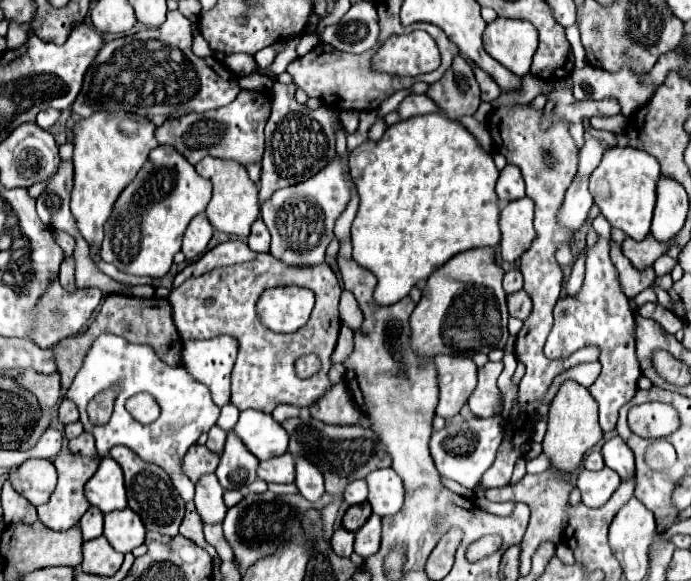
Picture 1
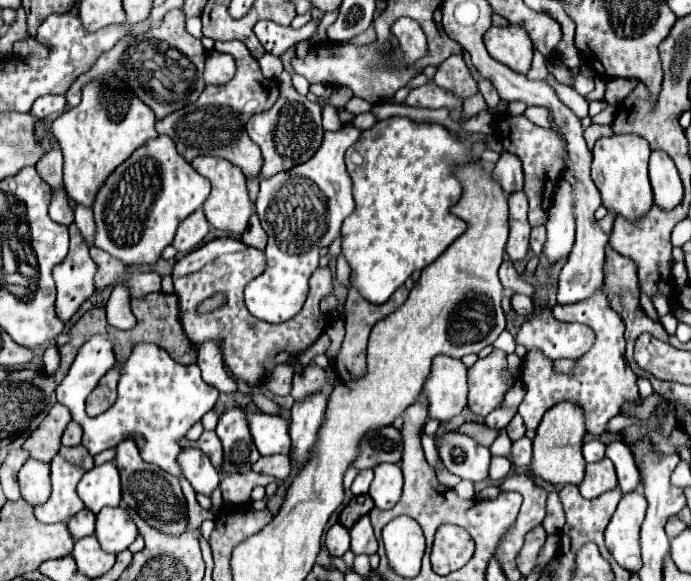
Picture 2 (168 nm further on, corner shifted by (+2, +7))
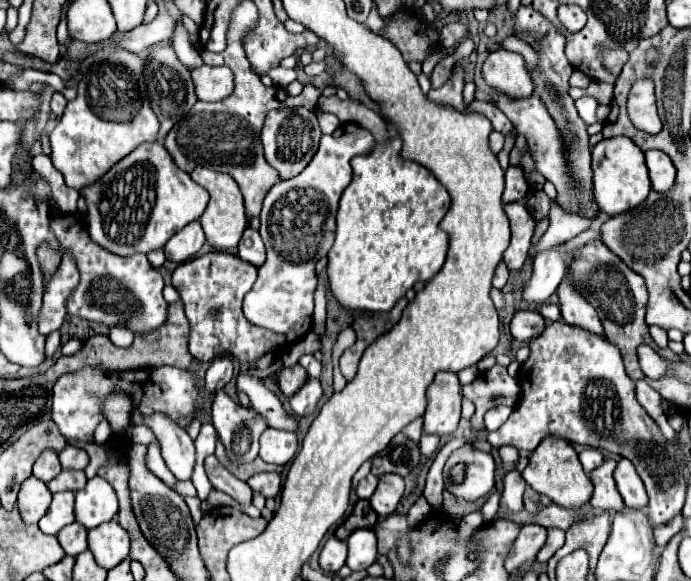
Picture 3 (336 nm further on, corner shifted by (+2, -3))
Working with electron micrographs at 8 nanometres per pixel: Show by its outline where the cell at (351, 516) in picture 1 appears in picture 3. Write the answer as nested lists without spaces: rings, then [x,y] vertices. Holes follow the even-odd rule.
[[[363,499],[357,501],[357,505],[353,507],[351,515],[337,527],[335,531],[335,537],[337,539],[347,539],[355,529],[361,529],[361,527],[373,527],[377,523],[377,513],[371,509],[371,505]]]

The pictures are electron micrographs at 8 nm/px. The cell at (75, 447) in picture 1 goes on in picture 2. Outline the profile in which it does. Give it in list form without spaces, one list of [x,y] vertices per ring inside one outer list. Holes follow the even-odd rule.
[[[77,445],[77,447],[61,447],[59,455],[65,457],[65,461],[69,461],[73,465],[79,465],[85,471],[93,469],[93,457],[89,455],[89,451],[83,445]]]

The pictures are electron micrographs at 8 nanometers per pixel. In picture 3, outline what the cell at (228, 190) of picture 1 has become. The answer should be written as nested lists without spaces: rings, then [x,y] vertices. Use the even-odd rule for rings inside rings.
[[[195,167],[191,173],[191,179],[195,183],[199,183],[201,187],[205,187],[211,195],[211,201],[209,201],[205,213],[201,215],[201,225],[207,235],[207,243],[211,243],[211,247],[217,251],[235,249],[247,227],[247,211],[243,207],[243,195],[239,191],[239,185],[227,173],[217,173],[207,167]]]

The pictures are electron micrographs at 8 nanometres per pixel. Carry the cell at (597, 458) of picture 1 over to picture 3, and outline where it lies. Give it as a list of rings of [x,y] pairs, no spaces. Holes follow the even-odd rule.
[[[583,449],[583,451],[579,453],[579,461],[581,461],[581,465],[583,465],[585,473],[591,473],[595,467],[599,467],[599,465],[605,461],[605,457],[603,457],[603,453],[601,453],[601,451]]]

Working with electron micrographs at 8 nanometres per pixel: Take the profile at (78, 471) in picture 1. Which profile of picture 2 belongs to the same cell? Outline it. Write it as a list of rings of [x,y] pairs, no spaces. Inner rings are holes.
[[[55,455],[51,461],[51,497],[35,507],[35,517],[41,523],[65,523],[69,517],[79,513],[85,505],[77,497],[77,483],[85,471],[67,463],[63,457]]]

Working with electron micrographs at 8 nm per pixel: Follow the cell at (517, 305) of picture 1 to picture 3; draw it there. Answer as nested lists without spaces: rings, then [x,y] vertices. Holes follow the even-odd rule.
[[[521,309],[511,319],[511,335],[517,341],[529,341],[545,329],[545,319],[533,309]]]

